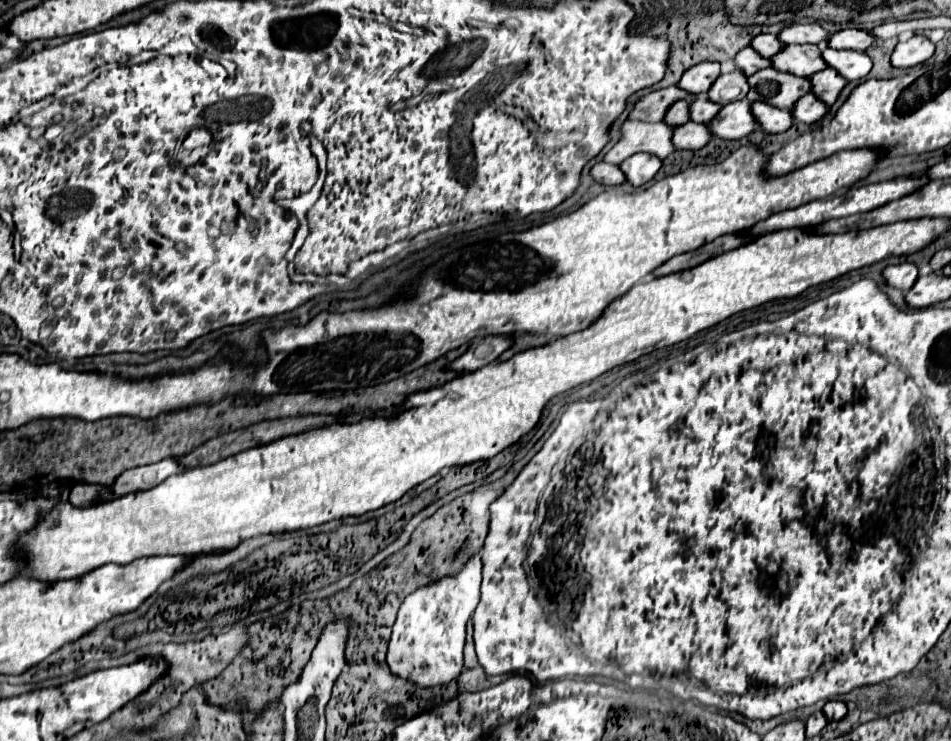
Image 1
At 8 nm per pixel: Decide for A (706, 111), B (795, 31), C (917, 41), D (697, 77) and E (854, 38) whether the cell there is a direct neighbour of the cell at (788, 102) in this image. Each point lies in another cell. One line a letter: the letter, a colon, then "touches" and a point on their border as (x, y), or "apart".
A: apart
B: apart
C: apart
D: apart
E: apart

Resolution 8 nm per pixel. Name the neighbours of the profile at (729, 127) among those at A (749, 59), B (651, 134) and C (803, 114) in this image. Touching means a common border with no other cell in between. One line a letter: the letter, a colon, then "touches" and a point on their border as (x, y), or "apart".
A: apart
B: apart
C: apart

